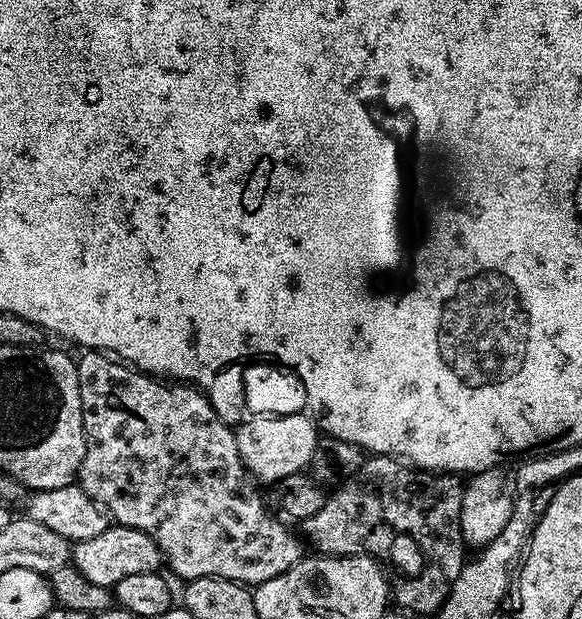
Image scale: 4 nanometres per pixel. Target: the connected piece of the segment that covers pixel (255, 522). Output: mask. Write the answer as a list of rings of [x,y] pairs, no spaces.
[[[86,349],[81,354],[82,356],[77,356],[76,362],[79,373],[80,401],[83,407],[86,452],[83,464],[80,465],[78,471],[77,482],[84,489],[84,493],[88,493],[88,497],[92,497],[92,501],[96,501],[117,526],[140,529],[140,533],[148,533],[148,537],[152,537],[152,541],[156,541],[165,566],[167,568],[170,566],[182,578],[182,581],[200,577],[224,577],[228,581],[257,585],[264,581],[272,581],[272,577],[280,577],[280,573],[292,569],[292,565],[296,565],[304,558],[303,540],[297,534],[294,536],[285,527],[287,524],[281,518],[273,519],[266,512],[266,503],[262,500],[261,493],[258,492],[259,484],[244,465],[244,461],[236,449],[235,428],[219,417],[214,406],[206,400],[206,396],[197,387],[151,377],[147,372],[139,371],[101,351]]]

